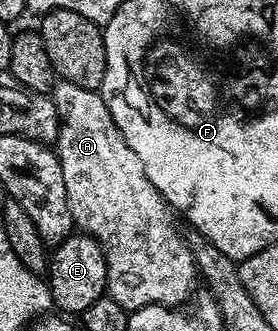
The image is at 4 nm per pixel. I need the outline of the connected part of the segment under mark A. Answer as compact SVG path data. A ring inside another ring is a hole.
M58 81L57 87L51 95L57 115L61 117L59 124L59 132L57 133L57 141L55 149L57 159L63 168L63 184L67 188L67 204L71 208L71 216L73 217L73 225L80 233L89 235L103 248L105 253L105 263L107 264L107 283L108 297L114 298L124 310L132 312L143 308L144 306L172 306L180 307L181 302L185 302L193 294L193 281L198 281L197 263L193 257L193 251L189 249L186 235L177 231L177 226L173 223L175 219L174 211L171 209L165 197L155 188L155 184L151 184L151 180L147 180L147 176L143 172L143 163L140 162L139 156L135 156L135 152L131 152L131 144L127 144L127 140L123 136L123 132L119 132L119 128L115 124L115 120L111 116L111 112L107 108L107 104L102 100L100 93L96 90L88 90L80 87L77 83L69 83L67 81Z

